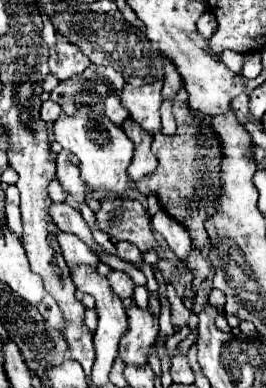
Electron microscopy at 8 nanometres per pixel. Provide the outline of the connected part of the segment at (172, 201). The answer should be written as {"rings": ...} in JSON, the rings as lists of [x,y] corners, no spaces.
{"rings":[[[173,103],[173,115],[177,119],[177,135],[167,137],[163,133],[153,137],[151,151],[159,159],[157,169],[139,179],[135,185],[143,195],[157,195],[163,211],[171,215],[175,221],[179,221],[191,235],[193,243],[203,249],[209,243],[209,237],[205,233],[205,219],[215,213],[215,203],[221,193],[221,179],[219,179],[219,165],[221,165],[221,149],[219,139],[209,127],[209,119],[201,121],[199,117],[193,117],[187,103]]]}

